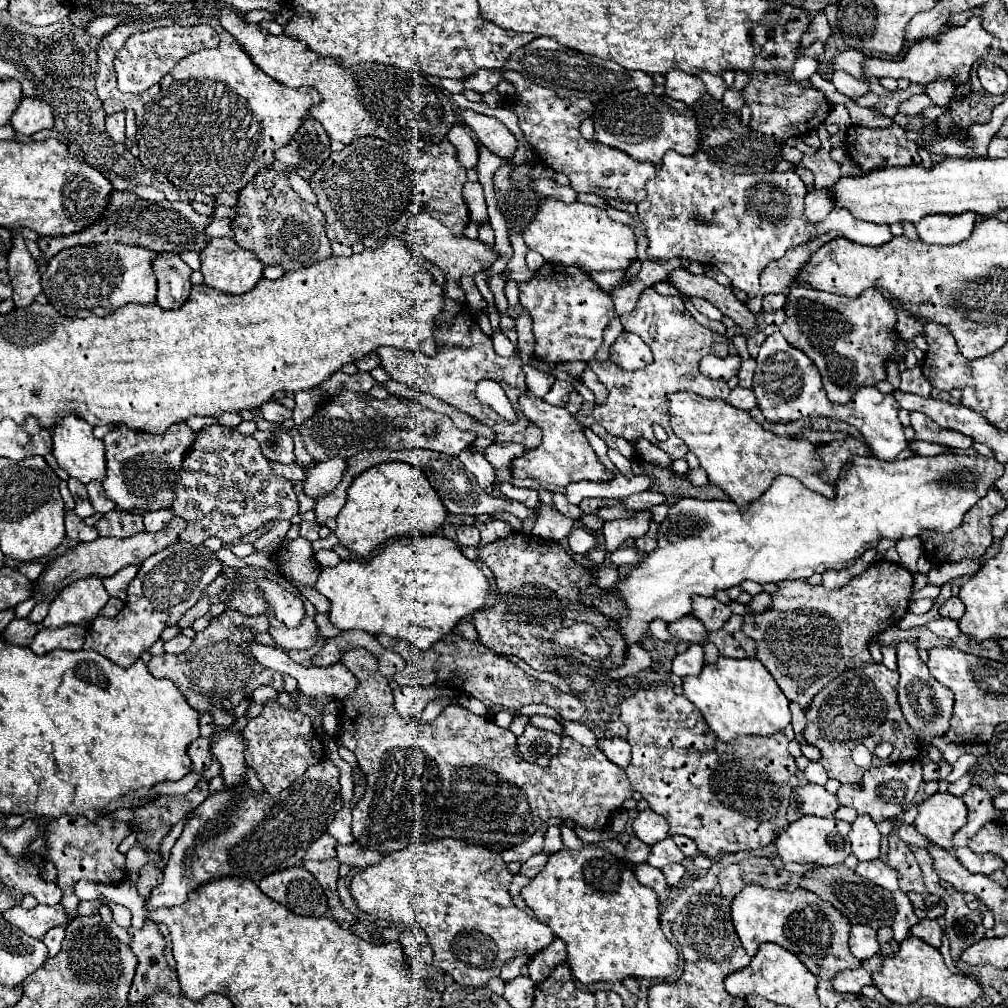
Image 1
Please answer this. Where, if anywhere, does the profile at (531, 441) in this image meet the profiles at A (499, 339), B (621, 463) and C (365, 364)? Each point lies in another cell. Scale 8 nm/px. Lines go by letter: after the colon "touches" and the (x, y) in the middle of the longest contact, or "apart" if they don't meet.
A: touches (498, 353)
B: apart
C: touches (379, 358)

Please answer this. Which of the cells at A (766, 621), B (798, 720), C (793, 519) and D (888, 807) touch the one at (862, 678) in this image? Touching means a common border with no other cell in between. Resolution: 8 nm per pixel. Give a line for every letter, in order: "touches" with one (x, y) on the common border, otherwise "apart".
A: touches (834, 679)
B: touches (806, 721)
C: apart
D: touches (895, 762)

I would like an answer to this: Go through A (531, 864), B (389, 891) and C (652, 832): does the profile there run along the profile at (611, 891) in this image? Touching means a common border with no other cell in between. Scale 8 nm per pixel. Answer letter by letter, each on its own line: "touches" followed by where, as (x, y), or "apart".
A: touches (541, 870)
B: touches (546, 924)
C: apart

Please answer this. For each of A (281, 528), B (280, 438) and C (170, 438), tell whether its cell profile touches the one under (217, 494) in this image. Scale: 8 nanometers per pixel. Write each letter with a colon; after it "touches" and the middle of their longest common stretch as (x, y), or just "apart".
A: touches (280, 519)
B: touches (260, 447)
C: touches (181, 468)

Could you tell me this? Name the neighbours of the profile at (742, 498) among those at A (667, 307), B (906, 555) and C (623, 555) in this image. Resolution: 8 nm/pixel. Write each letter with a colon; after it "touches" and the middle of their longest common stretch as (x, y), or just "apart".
A: touches (669, 411)
B: apart
C: apart

